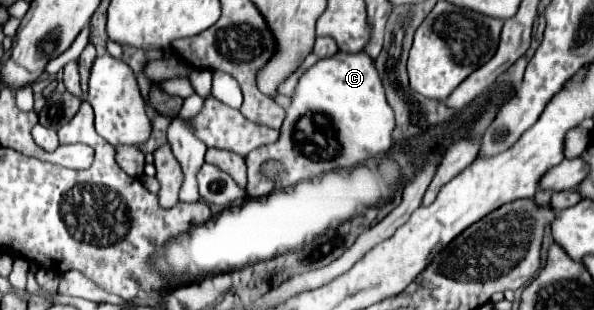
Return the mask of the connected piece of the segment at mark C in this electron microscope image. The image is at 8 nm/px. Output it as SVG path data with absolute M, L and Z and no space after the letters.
M339 51L333 57L321 59L301 75L293 95L293 103L287 109L285 121L281 125L279 141L273 145L255 149L245 157L247 175L249 175L247 195L251 199L265 197L275 189L297 185L299 181L319 177L325 171L351 169L371 157L377 157L379 153L387 153L393 145L393 137L391 137L393 127L395 127L395 119L393 119L391 107L387 105L383 83L375 71L373 59L365 55L365 51L359 51L359 53Z

